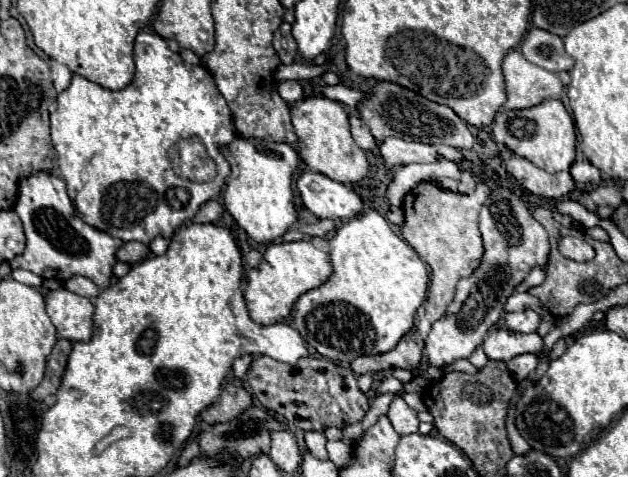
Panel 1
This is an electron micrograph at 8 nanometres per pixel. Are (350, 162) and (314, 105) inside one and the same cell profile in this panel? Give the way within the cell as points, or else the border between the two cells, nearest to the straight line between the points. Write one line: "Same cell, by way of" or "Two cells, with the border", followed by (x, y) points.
Same cell, by way of (338, 152), (331, 133)

